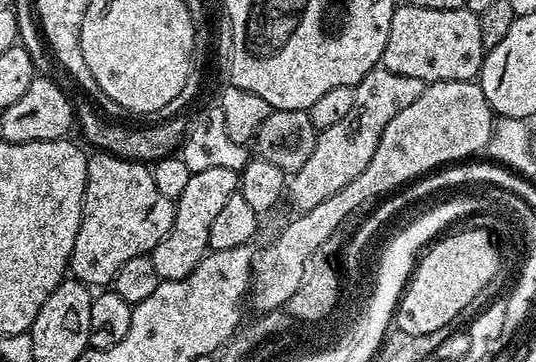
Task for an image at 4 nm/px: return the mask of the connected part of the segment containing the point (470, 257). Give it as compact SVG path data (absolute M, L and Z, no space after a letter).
M479 228L452 233L445 233L439 240L433 241L415 263L395 313L395 329L414 332L417 336L435 334L438 328L455 323L456 317L491 284L492 277L499 272L502 255L492 234Z

